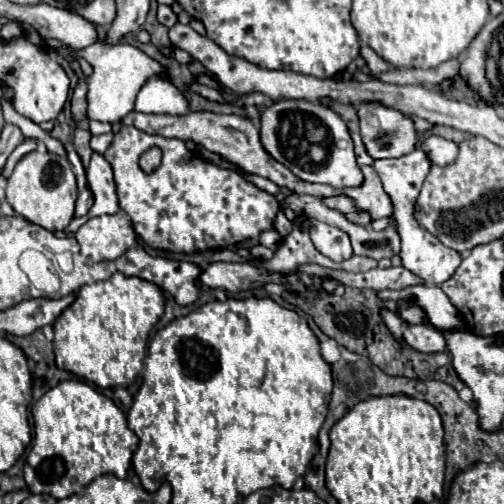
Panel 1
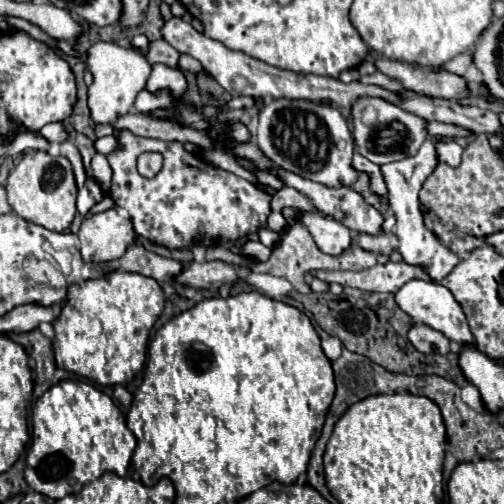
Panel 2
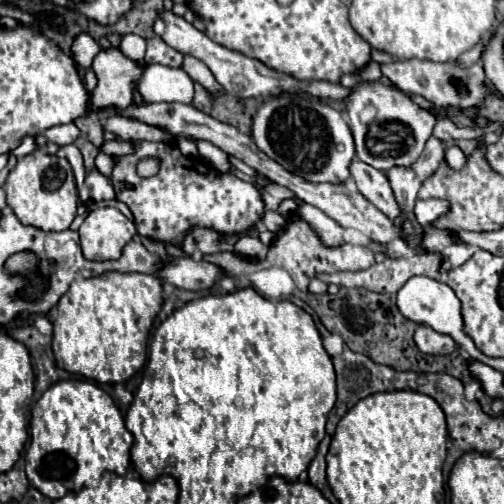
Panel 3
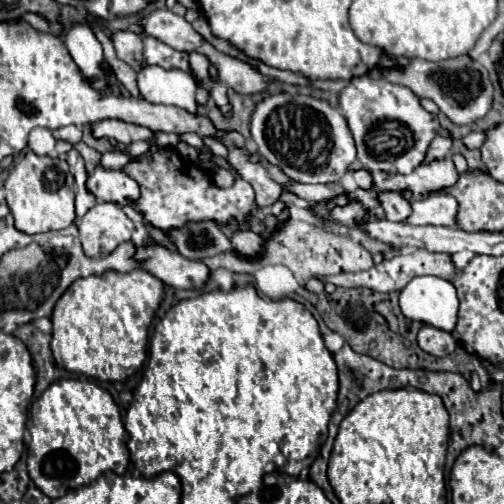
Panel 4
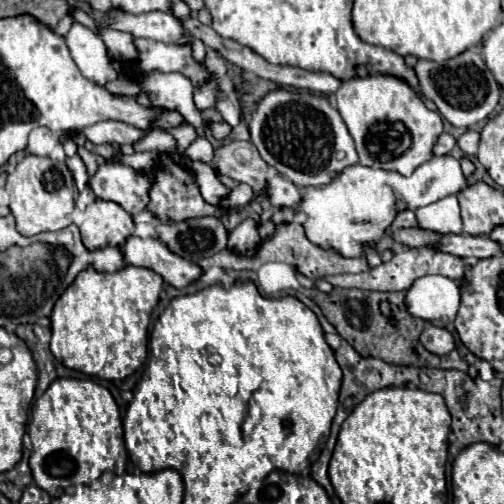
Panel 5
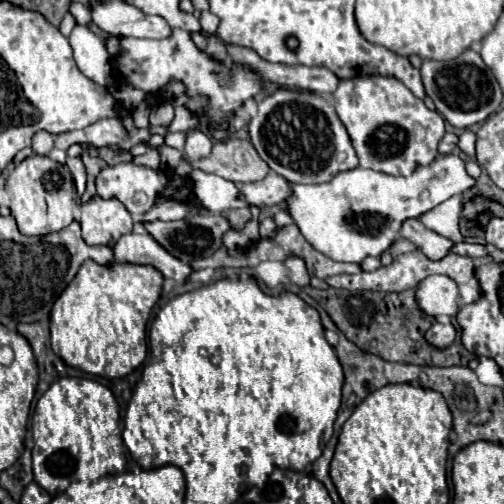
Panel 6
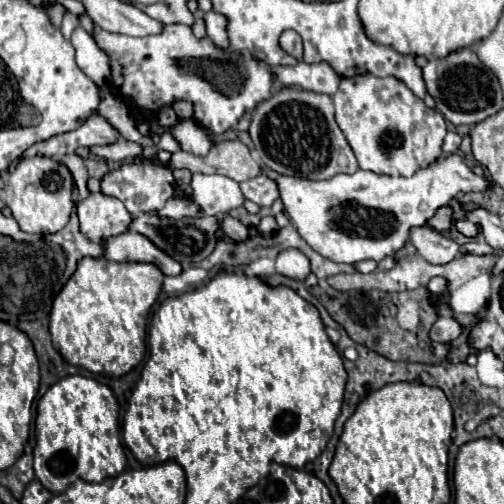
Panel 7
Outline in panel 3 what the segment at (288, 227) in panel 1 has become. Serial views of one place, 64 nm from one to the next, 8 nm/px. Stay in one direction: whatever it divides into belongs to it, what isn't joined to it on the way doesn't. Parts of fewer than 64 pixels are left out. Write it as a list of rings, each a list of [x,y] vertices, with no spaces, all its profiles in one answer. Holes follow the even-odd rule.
[[[265,211],[262,221],[266,228],[275,234],[285,228],[287,224],[286,219],[274,211]]]

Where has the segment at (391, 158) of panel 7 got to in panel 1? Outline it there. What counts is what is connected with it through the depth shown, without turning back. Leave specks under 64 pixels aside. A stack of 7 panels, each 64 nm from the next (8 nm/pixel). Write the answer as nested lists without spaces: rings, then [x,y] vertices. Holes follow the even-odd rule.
[[[362,102],[358,106],[358,126],[360,126],[360,136],[362,136],[362,142],[366,146],[366,152],[374,160],[406,156],[420,142],[412,118],[402,114],[402,112],[398,112],[398,110],[394,110],[394,108],[384,106],[380,102]]]

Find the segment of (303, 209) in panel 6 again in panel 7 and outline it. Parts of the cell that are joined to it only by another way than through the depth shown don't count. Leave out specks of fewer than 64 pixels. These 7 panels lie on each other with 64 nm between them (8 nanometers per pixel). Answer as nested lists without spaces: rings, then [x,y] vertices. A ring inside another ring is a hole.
[[[456,154],[418,170],[410,178],[378,176],[368,170],[358,170],[356,174],[336,174],[330,180],[314,182],[272,172],[268,166],[260,168],[264,176],[278,184],[284,210],[300,236],[324,258],[346,264],[360,260],[380,262],[386,256],[394,256],[410,240],[410,230],[424,226],[458,192],[484,192],[492,186],[486,176],[476,176]]]

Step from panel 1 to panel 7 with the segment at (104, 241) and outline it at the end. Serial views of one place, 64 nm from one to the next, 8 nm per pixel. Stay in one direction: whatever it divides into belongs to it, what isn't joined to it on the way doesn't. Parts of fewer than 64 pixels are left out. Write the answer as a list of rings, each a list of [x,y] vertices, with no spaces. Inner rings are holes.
[[[102,192],[90,194],[78,202],[78,218],[80,232],[92,242],[102,242],[104,238],[118,236],[126,232],[128,224],[132,222],[126,206],[114,196],[104,196]]]

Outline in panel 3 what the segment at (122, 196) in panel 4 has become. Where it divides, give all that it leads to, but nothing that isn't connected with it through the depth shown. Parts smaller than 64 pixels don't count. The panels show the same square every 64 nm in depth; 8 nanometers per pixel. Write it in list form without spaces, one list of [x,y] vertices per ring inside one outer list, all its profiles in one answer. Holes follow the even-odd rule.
[[[92,170],[86,176],[86,186],[90,190],[90,196],[96,204],[104,204],[104,202],[112,202],[116,200],[116,188],[112,184],[112,178],[100,174],[98,170]]]

